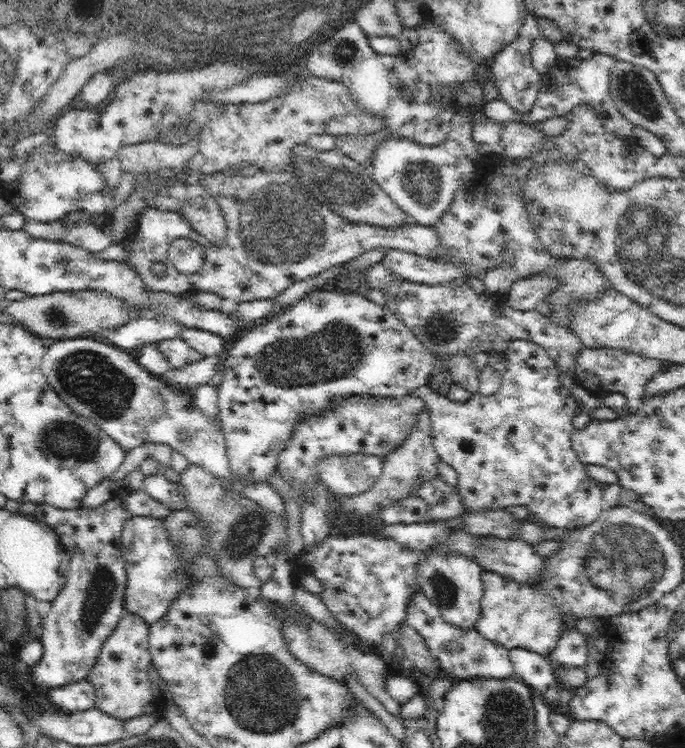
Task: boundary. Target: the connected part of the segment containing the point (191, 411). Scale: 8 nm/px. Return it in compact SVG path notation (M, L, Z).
M74 337L73 339L59 339L47 348L41 362L41 369L48 383L50 383L58 395L64 399L64 402L70 405L73 412L77 413L82 419L88 422L94 422L101 428L101 430L104 430L104 432L108 434L112 440L115 440L122 450L126 450L127 452L133 448L136 448L136 446L140 446L140 444L144 444L145 442L168 444L168 446L171 446L174 451L182 453L187 458L189 463L204 467L208 472L211 472L214 476L220 479L231 479L231 474L229 474L230 465L226 452L226 439L224 438L220 418L215 420L214 417L204 415L202 410L196 407L195 399L192 394L184 393L184 391L180 391L180 389L176 389L176 387L168 385L168 383L164 381L164 377L154 376L152 373L148 372L142 365L140 365L140 363L138 363L138 361L136 361L136 354L134 351L121 349L114 344L112 346L112 343L106 344L99 337Z

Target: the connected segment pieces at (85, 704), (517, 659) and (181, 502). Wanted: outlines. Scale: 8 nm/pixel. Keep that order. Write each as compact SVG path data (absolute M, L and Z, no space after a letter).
M83 679L81 682L52 688L43 698L62 712L78 712L95 706L96 689L92 683Z
M520 647L510 649L509 656L513 664L512 678L521 680L534 694L557 706L562 687L546 656Z
M162 472L146 476L143 488L154 500L165 504L171 510L186 508L186 497L182 486L178 482L169 482Z

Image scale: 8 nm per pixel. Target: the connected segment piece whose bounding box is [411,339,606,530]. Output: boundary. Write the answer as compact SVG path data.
M512 339L505 356L508 362L501 376L501 386L492 396L475 393L468 400L457 403L448 399L447 395L432 391L428 384L415 388L411 395L426 401L436 454L458 473L455 488L464 506L462 513L524 505L531 510L531 519L542 526L572 530L592 524L606 504L603 485L588 476L586 465L572 447L573 421L581 408L579 399L570 388L560 383L560 372L544 347L528 339Z

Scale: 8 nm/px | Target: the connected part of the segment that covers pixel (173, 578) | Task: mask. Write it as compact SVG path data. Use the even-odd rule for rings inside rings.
M134 517L128 519L121 532L121 551L126 556L127 585L124 613L140 616L148 626L158 622L170 610L172 601L187 587L191 576L183 570L183 558L166 532L163 519Z

